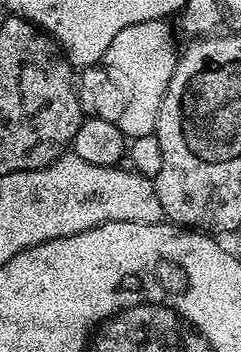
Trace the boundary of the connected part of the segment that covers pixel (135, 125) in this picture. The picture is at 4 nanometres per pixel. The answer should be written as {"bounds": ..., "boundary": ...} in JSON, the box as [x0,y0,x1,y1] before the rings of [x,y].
{"bounds":[103,19,178,140],"boundary":[[[162,19],[142,21],[138,25],[130,25],[110,41],[110,49],[106,49],[103,62],[126,84],[125,108],[119,120],[120,131],[125,140],[156,134],[158,125],[158,109],[162,105],[162,97],[170,85],[170,77],[176,68],[178,47],[172,44],[172,31],[169,24]]]}

